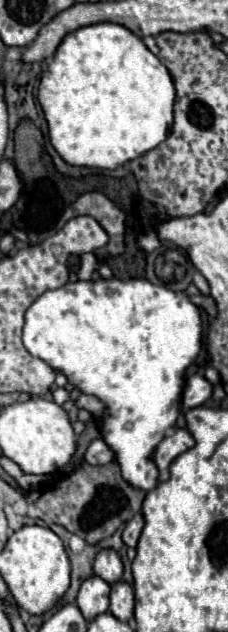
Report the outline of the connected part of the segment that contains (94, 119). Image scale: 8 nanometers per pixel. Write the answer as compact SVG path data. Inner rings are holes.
M92 24L70 32L38 86L50 142L70 166L114 170L162 144L174 120L176 90L166 66L120 24Z

